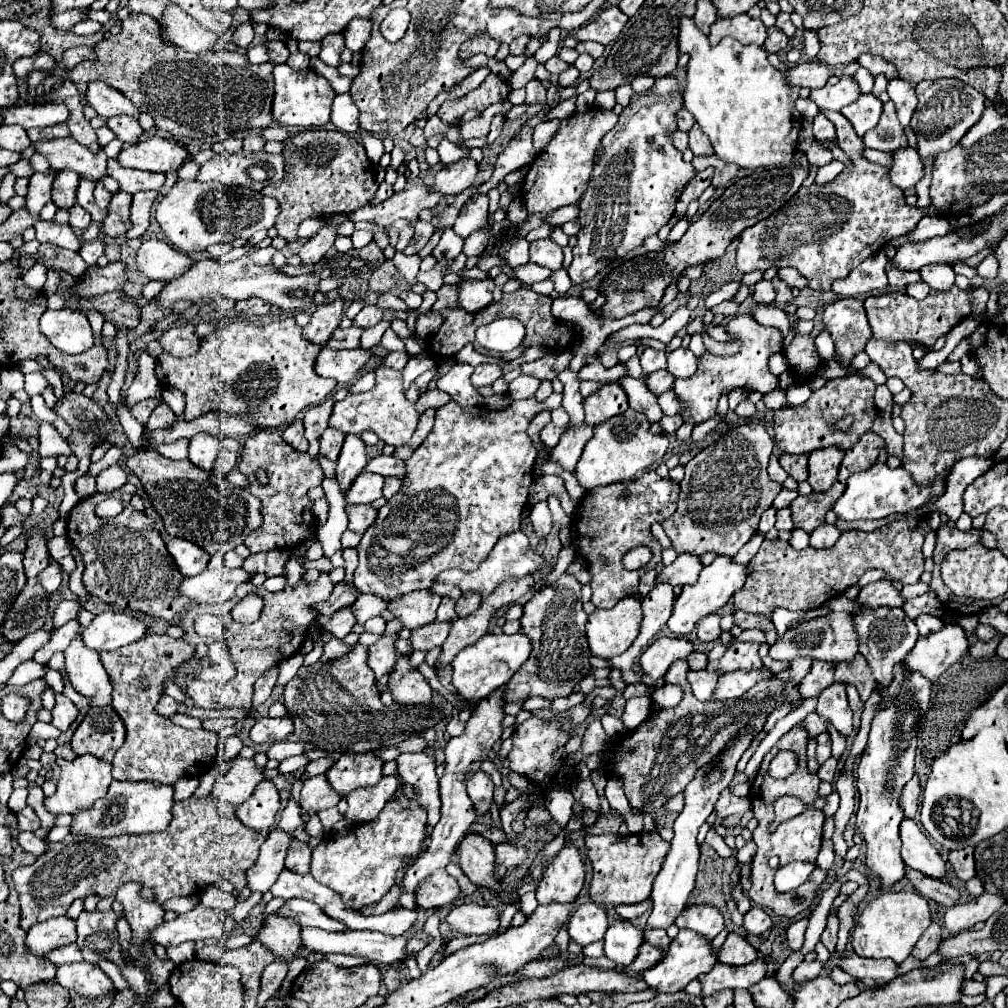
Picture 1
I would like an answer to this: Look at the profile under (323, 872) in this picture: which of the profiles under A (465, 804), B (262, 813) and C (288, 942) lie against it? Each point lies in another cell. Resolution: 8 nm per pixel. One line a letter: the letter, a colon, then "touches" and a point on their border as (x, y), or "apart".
A: touches (377, 901)
B: apart
C: apart

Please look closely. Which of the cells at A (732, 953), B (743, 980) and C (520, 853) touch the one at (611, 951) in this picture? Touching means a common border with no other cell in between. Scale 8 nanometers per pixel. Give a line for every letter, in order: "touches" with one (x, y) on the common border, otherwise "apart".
A: apart
B: apart
C: apart

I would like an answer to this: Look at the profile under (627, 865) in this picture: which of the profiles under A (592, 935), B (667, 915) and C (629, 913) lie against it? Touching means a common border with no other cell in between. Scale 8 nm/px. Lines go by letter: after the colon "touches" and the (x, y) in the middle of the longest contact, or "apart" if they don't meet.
A: touches (598, 903)
B: touches (659, 870)
C: touches (632, 903)

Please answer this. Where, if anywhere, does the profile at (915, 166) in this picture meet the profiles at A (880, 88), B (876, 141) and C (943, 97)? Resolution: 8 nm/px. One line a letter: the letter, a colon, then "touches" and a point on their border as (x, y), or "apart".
A: apart
B: touches (898, 148)
C: touches (922, 165)

